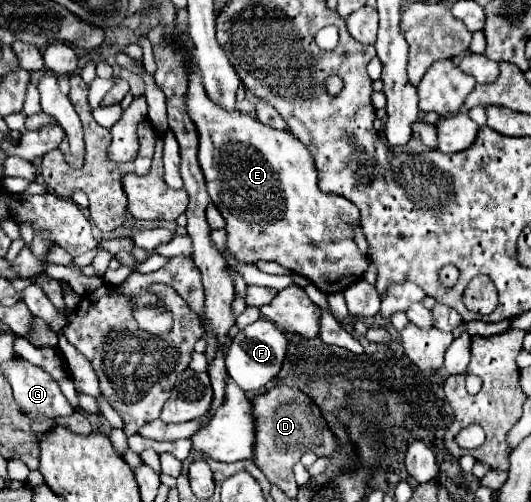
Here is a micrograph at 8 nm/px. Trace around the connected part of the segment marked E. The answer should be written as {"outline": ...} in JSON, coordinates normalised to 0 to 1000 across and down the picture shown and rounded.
{"outline":[[[367,116],[356,124],[352,155],[352,227],[375,267],[375,331],[390,363],[390,382],[427,442],[424,506],[461,526],[514,518],[533,534],[574,550],[612,586],[642,582],[657,562],[676,558],[695,530],[695,518],[680,510],[672,486],[665,482],[661,446],[676,438],[676,414],[665,402],[653,402],[646,390],[608,386],[601,378],[597,339],[586,323],[586,307],[578,307],[578,295],[548,263],[510,259],[469,227],[424,219],[397,203],[382,175]]]}

